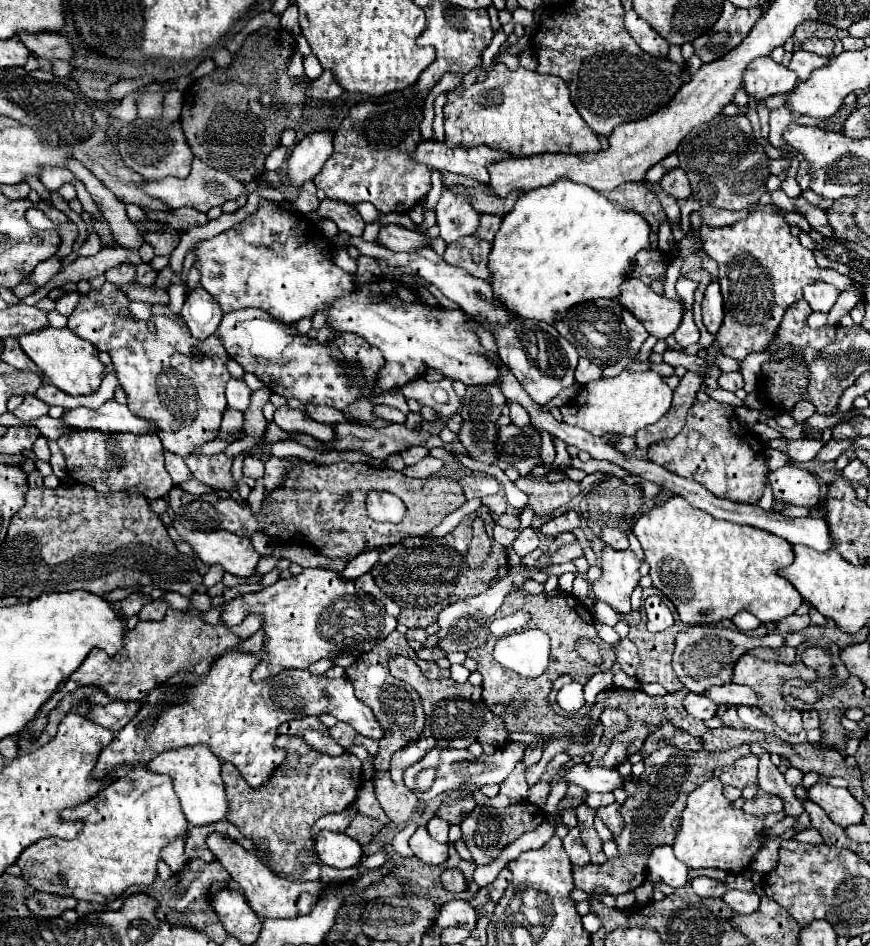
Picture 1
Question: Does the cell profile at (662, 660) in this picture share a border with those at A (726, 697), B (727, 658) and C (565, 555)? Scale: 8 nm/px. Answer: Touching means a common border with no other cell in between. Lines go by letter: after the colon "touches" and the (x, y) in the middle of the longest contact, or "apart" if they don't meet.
A: apart
B: touches (671, 662)
C: apart

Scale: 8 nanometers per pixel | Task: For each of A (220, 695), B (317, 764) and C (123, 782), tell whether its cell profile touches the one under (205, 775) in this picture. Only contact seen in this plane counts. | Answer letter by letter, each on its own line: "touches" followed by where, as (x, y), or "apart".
A: touches (186, 746)
B: touches (225, 790)
C: touches (173, 790)

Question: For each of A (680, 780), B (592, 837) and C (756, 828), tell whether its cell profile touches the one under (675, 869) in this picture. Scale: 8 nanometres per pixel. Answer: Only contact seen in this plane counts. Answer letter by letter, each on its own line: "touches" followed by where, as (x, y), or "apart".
A: touches (649, 855)
B: apart
C: touches (679, 859)

